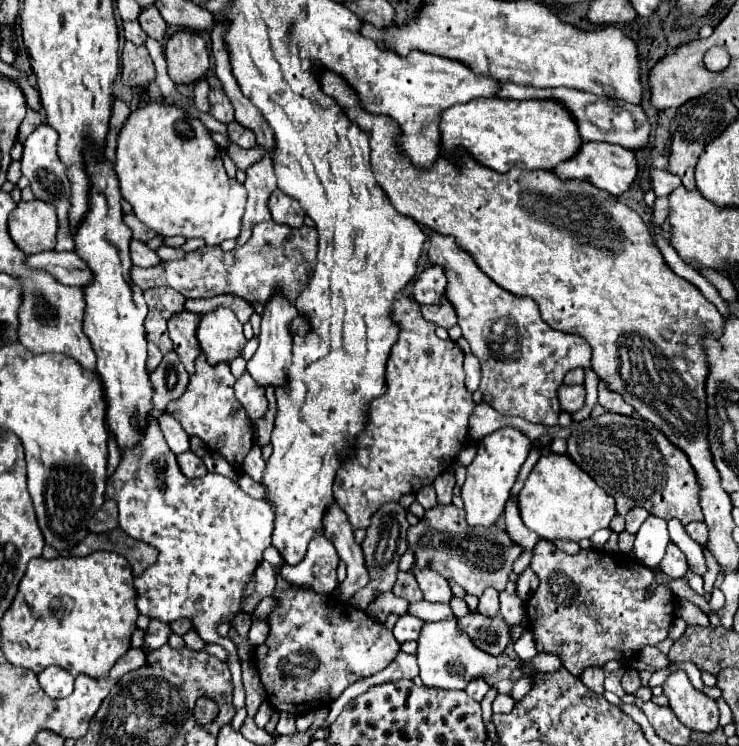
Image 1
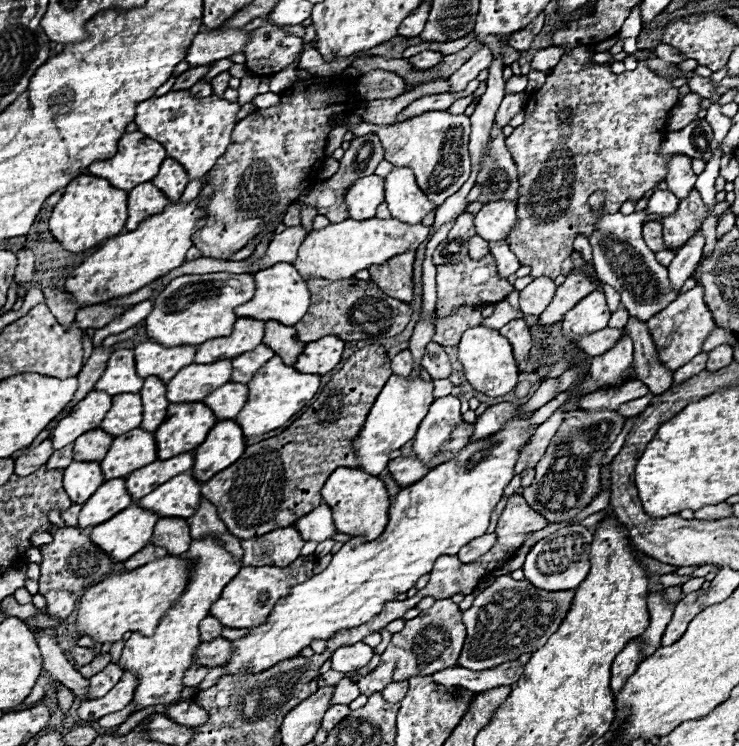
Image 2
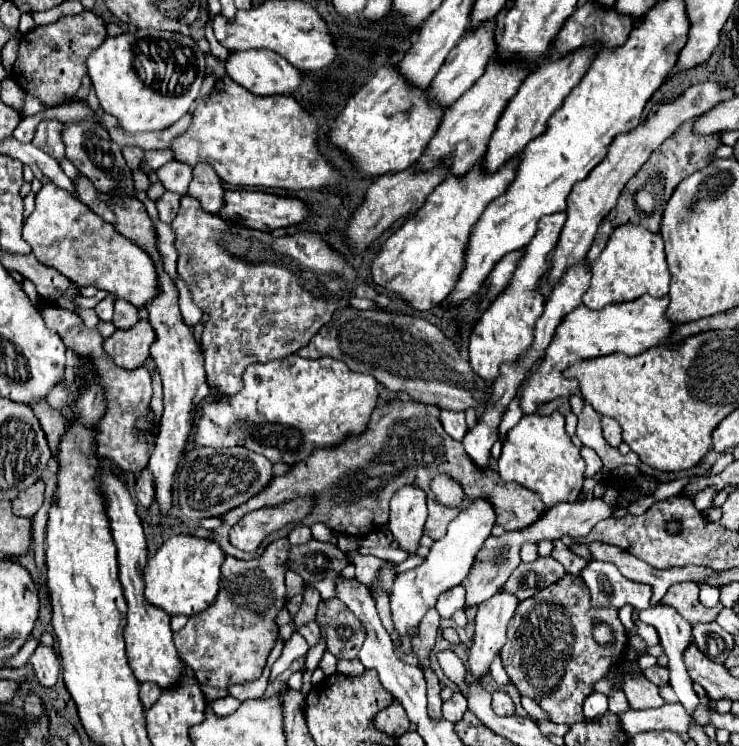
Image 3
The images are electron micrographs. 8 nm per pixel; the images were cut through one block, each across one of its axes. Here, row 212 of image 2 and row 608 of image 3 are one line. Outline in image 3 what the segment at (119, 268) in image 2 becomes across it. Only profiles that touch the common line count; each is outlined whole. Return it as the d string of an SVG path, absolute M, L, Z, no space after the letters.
M188 534L170 536L154 556L148 558L144 568L144 598L148 604L162 608L168 616L194 616L212 604L218 594L220 566L224 552L212 540L194 538Z

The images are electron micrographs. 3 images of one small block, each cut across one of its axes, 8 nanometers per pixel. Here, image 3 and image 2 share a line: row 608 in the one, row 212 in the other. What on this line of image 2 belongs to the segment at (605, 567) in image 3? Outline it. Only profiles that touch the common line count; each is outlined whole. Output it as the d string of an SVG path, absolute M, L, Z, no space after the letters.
M642 210L632 212L628 216L620 212L608 214L600 218L594 234L590 236L594 252L592 264L596 268L598 278L604 284L612 284L622 294L622 304L626 306L630 316L640 320L648 320L652 314L660 312L664 306L678 298L678 292L670 288L668 268L654 258L654 252L648 250L648 246L642 240L644 218L646 214Z

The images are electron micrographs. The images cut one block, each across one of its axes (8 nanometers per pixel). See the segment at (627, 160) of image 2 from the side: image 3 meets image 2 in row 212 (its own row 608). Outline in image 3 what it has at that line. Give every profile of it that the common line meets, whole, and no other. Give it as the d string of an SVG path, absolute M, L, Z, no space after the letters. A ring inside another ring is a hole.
M566 574L556 584L518 604L512 620L508 622L508 640L500 656L504 670L518 692L534 698L548 714L550 722L576 724L584 718L582 702L592 692L592 684L604 678L610 666L622 662L624 648L628 644L624 632L626 628L622 626L616 610L592 610L584 584L576 576ZM596 622L608 624L614 630L614 642L610 648L600 648L592 638Z

